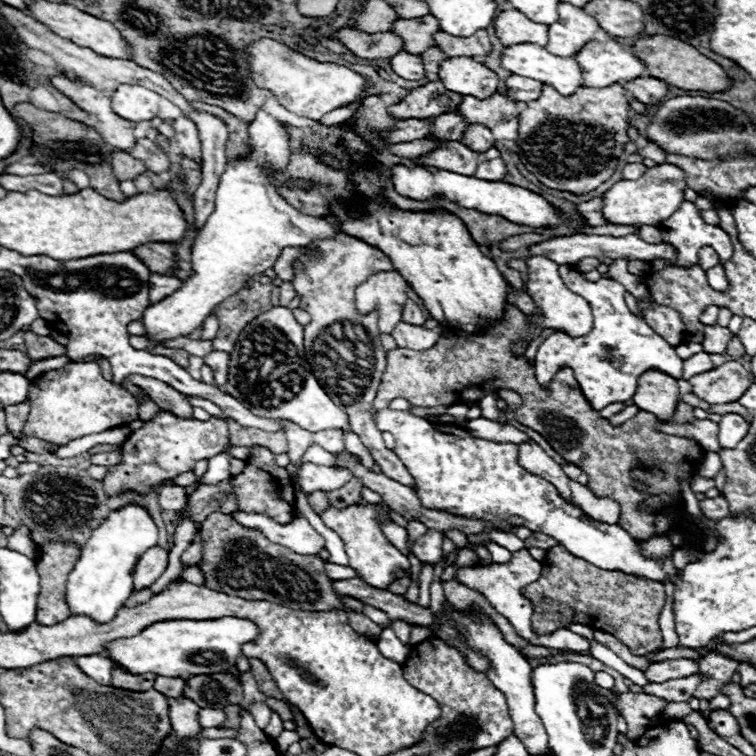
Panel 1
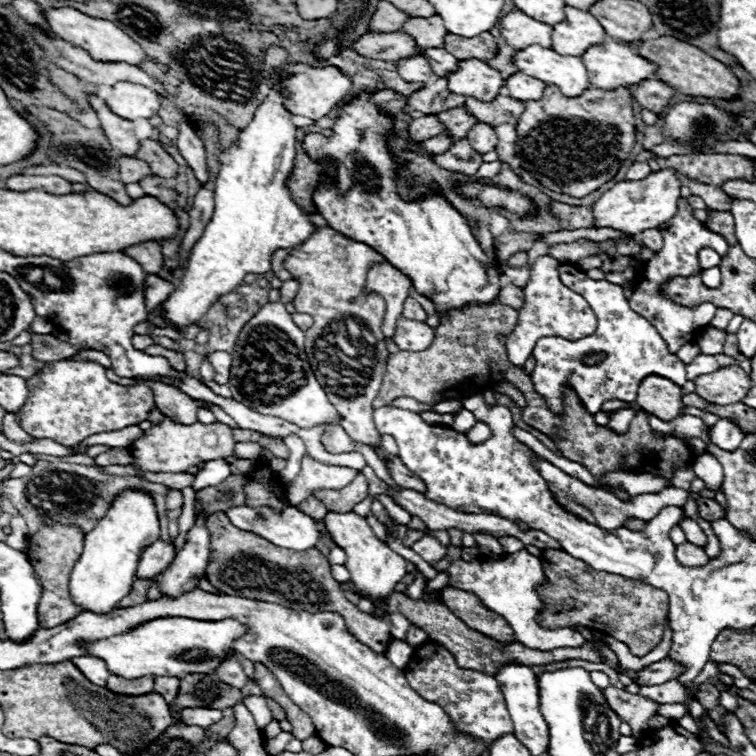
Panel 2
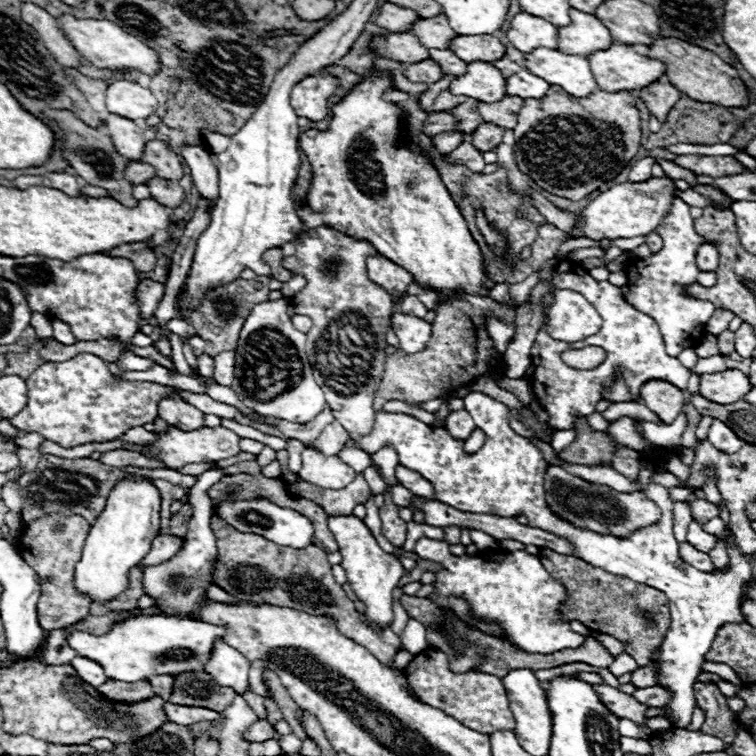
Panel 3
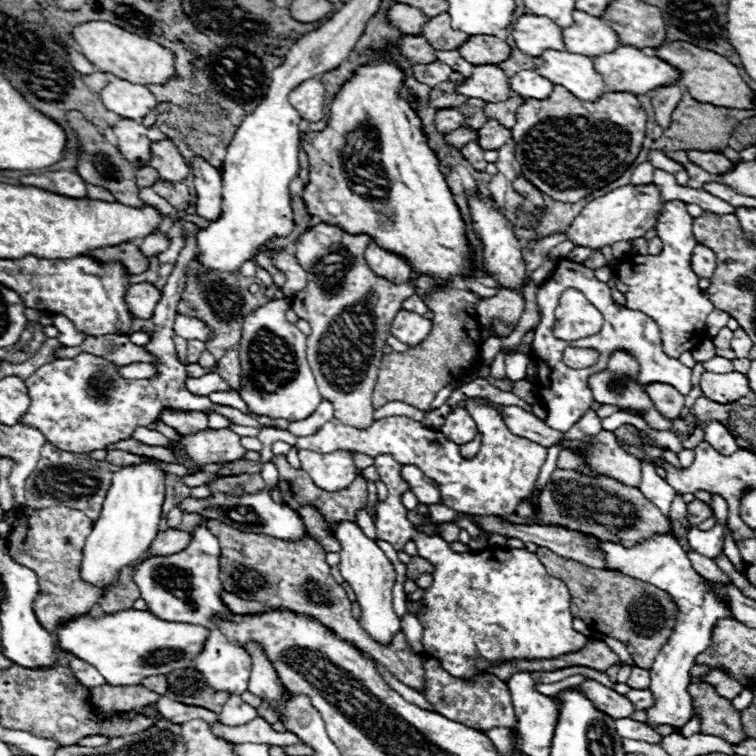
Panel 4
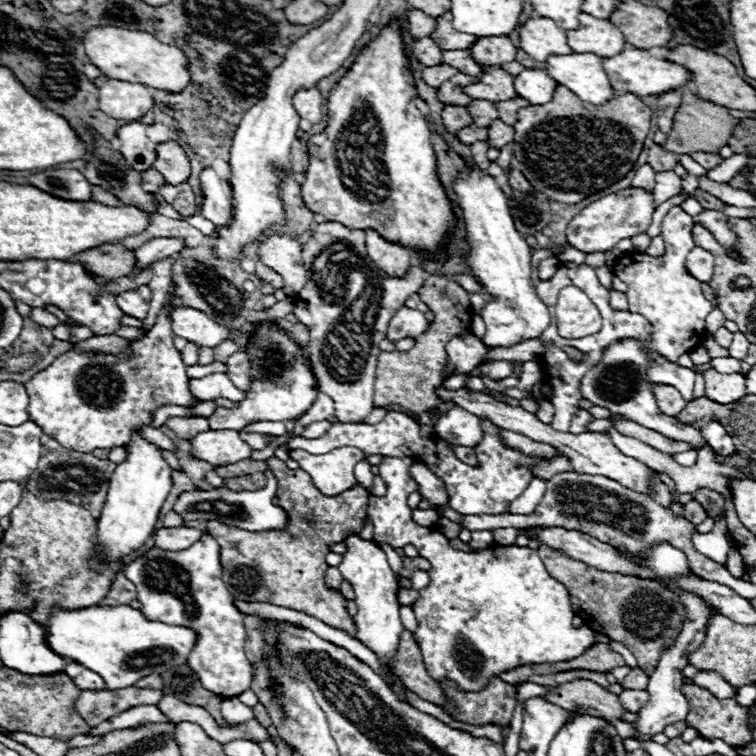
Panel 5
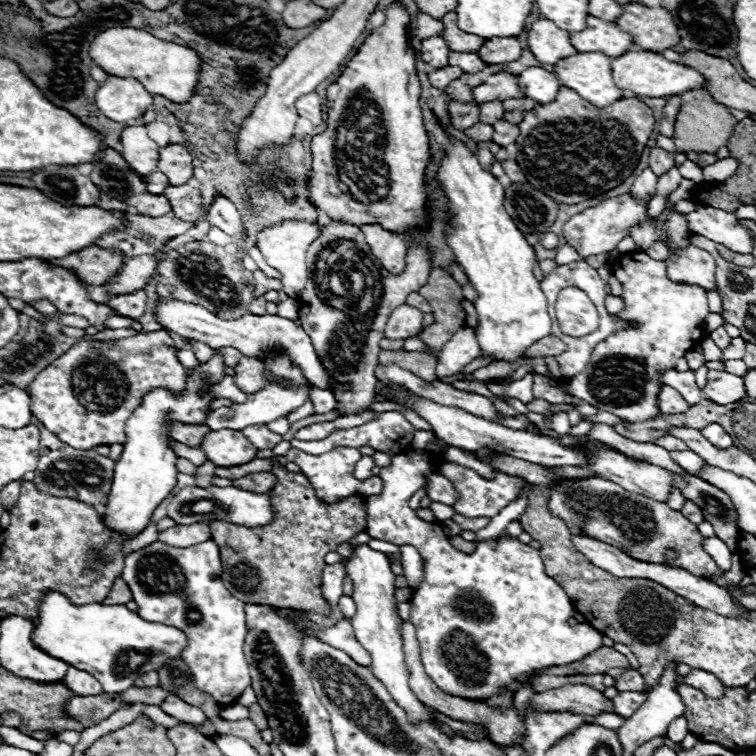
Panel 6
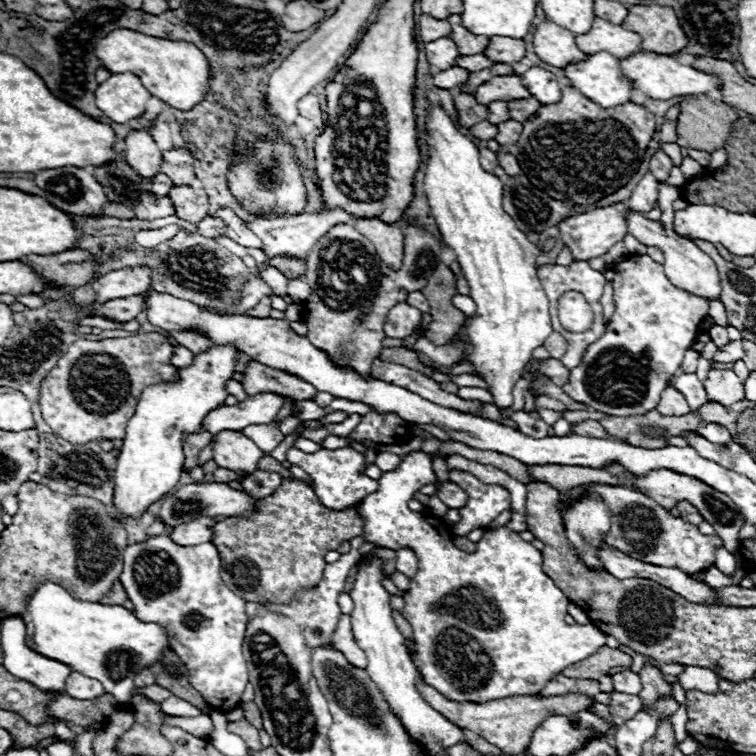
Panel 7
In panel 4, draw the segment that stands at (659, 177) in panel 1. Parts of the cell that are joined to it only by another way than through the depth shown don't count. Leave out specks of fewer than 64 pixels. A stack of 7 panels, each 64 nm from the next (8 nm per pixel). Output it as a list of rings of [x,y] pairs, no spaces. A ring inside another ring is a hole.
[[[644,184],[644,186],[620,186],[616,190],[610,190],[608,194],[592,200],[584,206],[584,210],[576,216],[576,220],[568,226],[566,236],[568,240],[576,242],[578,246],[586,248],[602,248],[604,244],[614,244],[620,240],[634,240],[644,236],[648,230],[652,230],[658,222],[658,212],[664,206],[660,198],[660,190],[656,184]]]

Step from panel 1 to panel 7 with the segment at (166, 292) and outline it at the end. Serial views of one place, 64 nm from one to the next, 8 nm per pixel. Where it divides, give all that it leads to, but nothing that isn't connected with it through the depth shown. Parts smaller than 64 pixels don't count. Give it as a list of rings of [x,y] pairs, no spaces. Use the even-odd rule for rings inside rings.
[[[128,296],[126,300],[108,300],[104,304],[96,304],[96,310],[102,312],[102,316],[106,318],[128,322],[144,310],[144,296]]]

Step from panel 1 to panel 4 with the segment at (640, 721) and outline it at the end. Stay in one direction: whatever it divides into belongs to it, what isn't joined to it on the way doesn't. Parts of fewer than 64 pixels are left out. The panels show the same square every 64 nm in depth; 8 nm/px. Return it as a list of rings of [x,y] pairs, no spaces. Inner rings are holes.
[[[586,680],[584,684],[580,684],[580,688],[594,702],[594,706],[608,716],[630,718],[636,712],[636,708],[630,704],[630,700],[626,700],[624,694],[618,694],[614,688],[608,688],[596,680]]]

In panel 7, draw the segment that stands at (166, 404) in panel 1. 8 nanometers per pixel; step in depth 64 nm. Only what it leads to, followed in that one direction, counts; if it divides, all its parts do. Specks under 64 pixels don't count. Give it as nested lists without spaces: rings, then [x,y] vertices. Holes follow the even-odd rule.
[[[198,430],[196,434],[190,434],[190,436],[184,436],[184,454],[186,454],[186,462],[184,462],[184,468],[192,468],[192,466],[196,466],[196,456],[198,456],[198,452],[202,450],[202,448],[206,448],[208,444],[210,444],[210,440],[212,440],[212,436],[210,436],[210,432],[206,432],[206,430]]]

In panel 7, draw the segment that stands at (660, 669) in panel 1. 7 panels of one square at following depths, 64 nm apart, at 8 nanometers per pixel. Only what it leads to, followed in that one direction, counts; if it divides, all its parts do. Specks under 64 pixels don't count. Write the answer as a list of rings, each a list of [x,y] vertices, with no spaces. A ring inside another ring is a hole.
[[[624,670],[624,672],[618,672],[612,676],[612,682],[614,682],[614,690],[616,692],[626,692],[626,694],[640,694],[642,690],[642,680],[636,672],[632,670]]]

